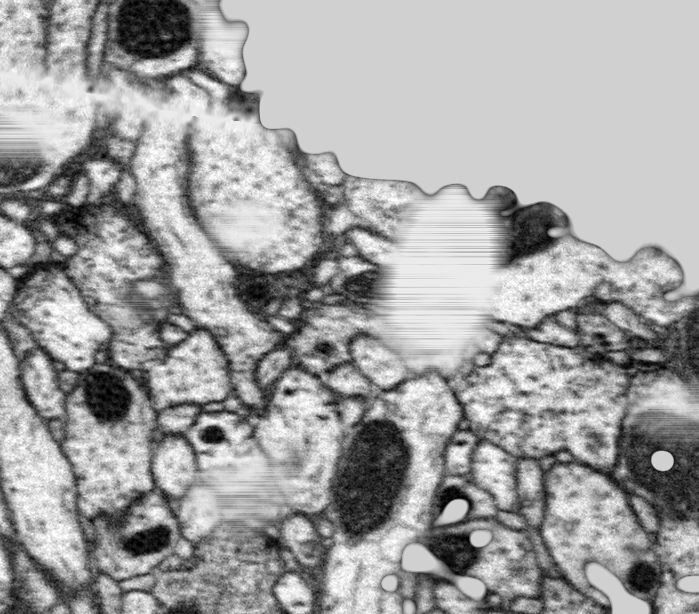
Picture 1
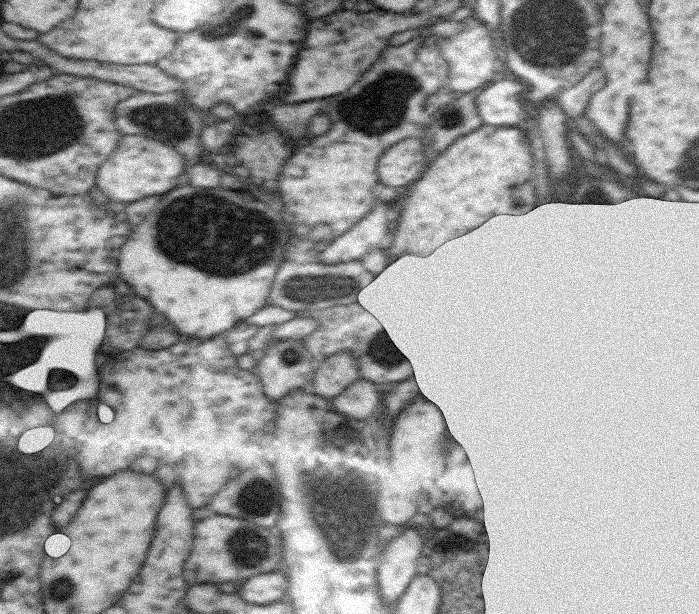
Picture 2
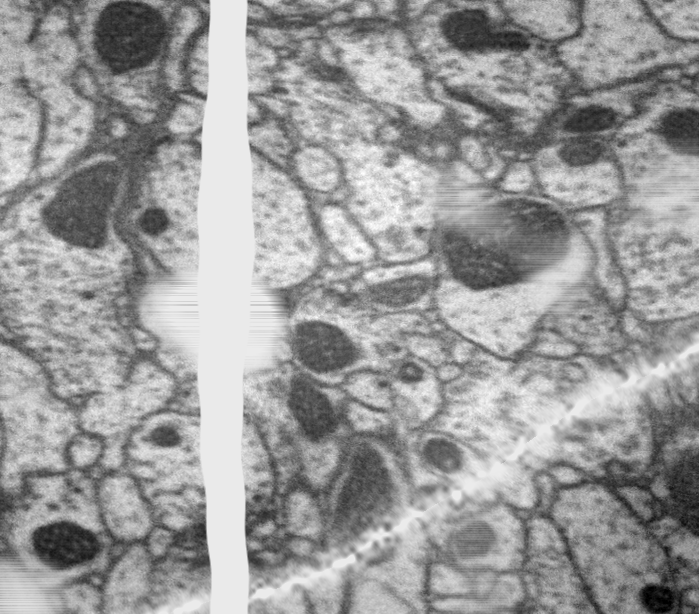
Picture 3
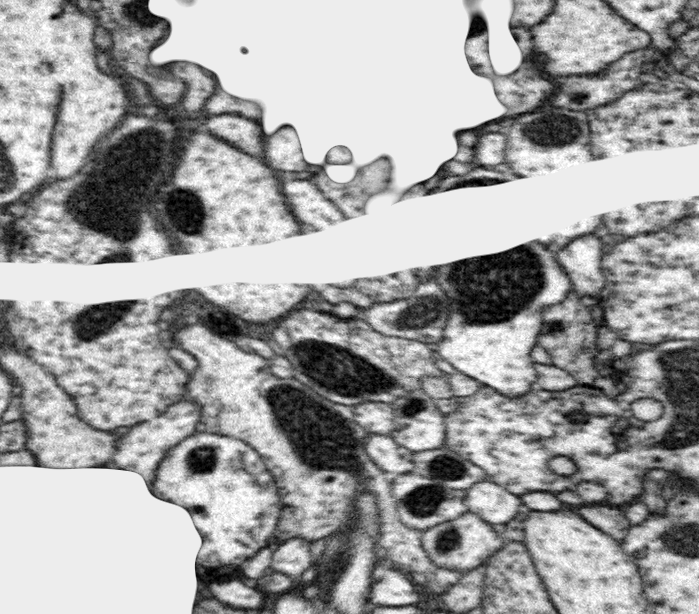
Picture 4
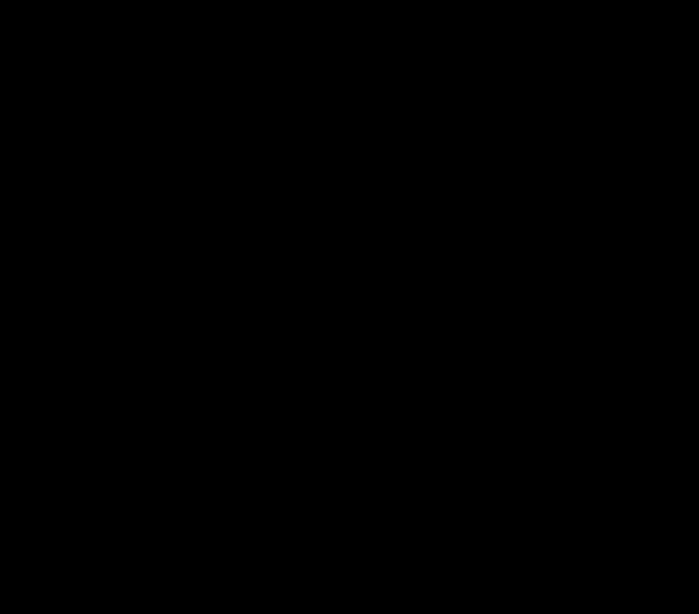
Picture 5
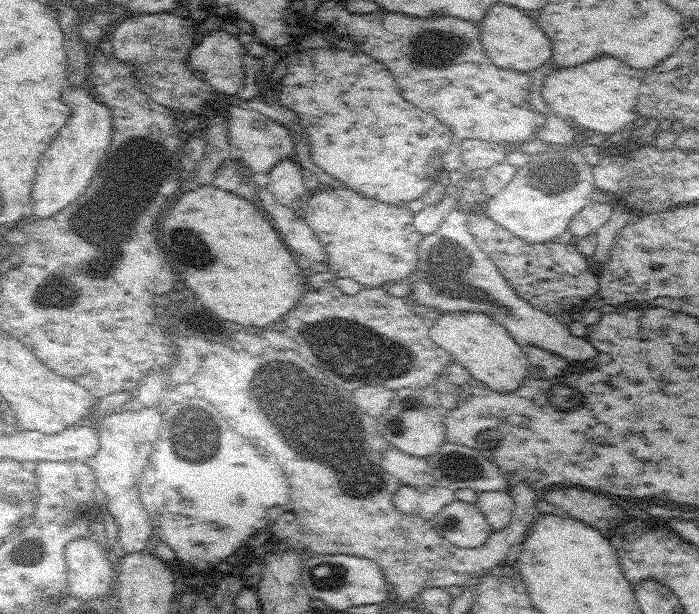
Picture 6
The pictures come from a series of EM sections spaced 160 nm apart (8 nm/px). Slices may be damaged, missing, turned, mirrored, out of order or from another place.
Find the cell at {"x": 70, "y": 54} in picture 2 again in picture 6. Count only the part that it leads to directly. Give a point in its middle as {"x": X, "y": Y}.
{"x": 601, "y": 97}

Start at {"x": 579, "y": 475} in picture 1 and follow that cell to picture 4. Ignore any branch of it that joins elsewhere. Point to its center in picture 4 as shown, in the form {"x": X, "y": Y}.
{"x": 597, "y": 592}

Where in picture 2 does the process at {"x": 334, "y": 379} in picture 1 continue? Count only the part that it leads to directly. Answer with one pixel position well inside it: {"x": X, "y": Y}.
{"x": 356, "y": 402}

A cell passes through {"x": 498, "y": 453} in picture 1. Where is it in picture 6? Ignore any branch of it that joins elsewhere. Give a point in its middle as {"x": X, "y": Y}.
{"x": 498, "y": 506}

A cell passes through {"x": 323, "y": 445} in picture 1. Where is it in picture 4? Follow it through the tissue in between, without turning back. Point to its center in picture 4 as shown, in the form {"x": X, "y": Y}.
{"x": 293, "y": 557}

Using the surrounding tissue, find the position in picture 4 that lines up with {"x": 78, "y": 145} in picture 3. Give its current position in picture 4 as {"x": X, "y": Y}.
{"x": 104, "y": 124}

